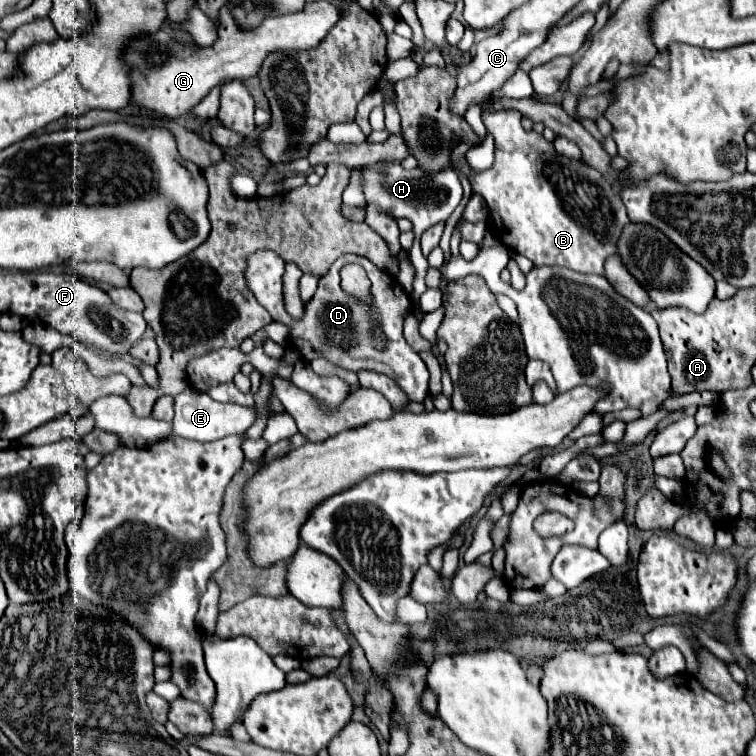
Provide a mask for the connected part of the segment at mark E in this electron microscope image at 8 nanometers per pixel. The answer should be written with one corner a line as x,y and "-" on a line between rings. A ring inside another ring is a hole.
187,387
185,393
173,395
173,407
175,407
173,435
195,441
215,441
227,435
243,435
245,429
249,429
259,417
259,409
255,405
243,407
237,403
219,403
213,401
207,393
195,391
191,387

